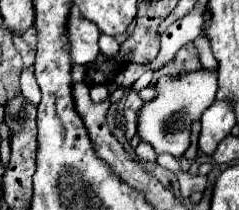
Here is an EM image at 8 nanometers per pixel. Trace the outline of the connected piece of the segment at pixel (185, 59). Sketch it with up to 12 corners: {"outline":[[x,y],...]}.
{"outline":[[187,44],[161,70],[163,74],[179,74],[201,68],[195,46]]}

